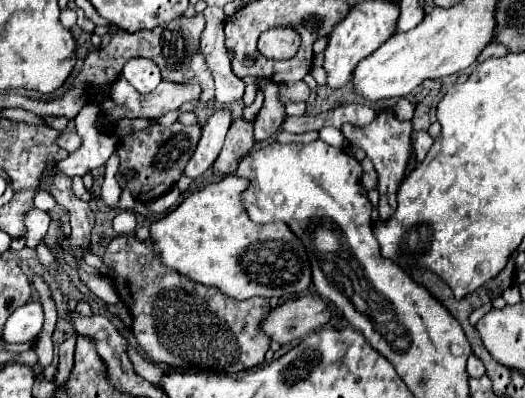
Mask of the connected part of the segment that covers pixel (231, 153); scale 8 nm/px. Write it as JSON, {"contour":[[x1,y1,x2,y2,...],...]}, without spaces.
{"contour":[[237,119,231,123,225,145,217,157,217,161,213,163,213,173,217,177,225,177,225,175,235,175,235,169,241,161,241,157,245,157,253,147,253,123,247,123,243,119]]}

